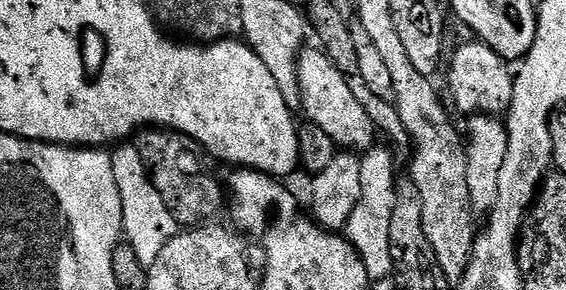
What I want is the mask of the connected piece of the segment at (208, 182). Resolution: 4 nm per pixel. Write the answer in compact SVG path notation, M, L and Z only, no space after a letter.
M143 130L138 133L137 147L153 186L157 186L157 194L165 198L176 225L203 226L214 221L211 219L219 207L224 207L225 188L215 177L216 165L192 136L170 130Z

